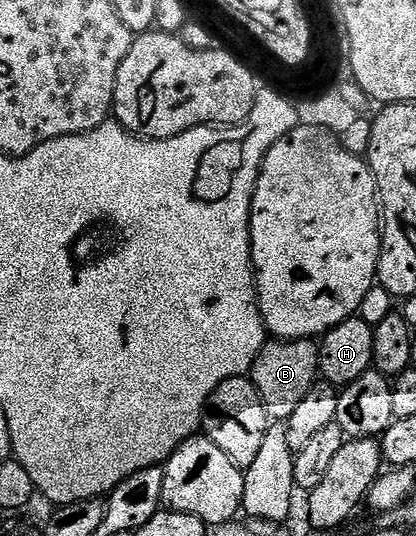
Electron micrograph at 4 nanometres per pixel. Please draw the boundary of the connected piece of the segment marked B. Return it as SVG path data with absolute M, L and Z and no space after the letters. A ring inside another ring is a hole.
M268 339L262 350L257 354L249 373L249 379L255 383L255 389L259 391L261 402L265 406L268 417L275 422L285 422L297 410L297 405L304 400L305 394L320 379L319 375L319 346L314 339L309 340L281 340Z

